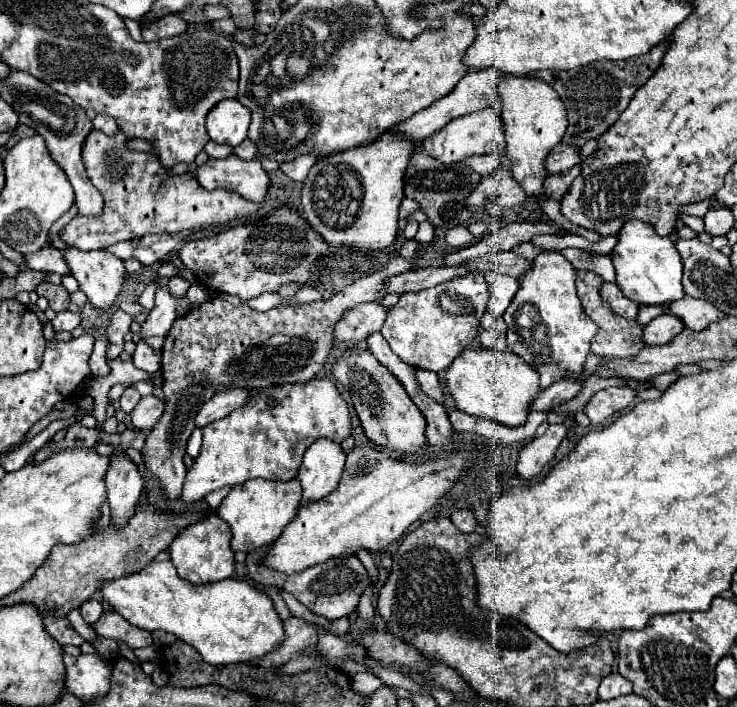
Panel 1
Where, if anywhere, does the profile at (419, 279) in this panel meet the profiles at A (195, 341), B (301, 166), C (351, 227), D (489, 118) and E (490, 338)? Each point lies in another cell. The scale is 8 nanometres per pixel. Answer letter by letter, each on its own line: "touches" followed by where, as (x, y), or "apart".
A: touches (394, 275)
B: apart
C: apart
D: apart
E: apart

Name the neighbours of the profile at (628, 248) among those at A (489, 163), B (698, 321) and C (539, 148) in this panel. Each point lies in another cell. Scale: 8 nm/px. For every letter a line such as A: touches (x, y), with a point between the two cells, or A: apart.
A: apart
B: touches (676, 299)
C: apart

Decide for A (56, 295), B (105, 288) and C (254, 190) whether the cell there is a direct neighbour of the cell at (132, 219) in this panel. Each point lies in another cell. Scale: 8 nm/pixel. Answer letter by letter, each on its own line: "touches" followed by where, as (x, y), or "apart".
A: apart
B: touches (82, 249)
C: touches (224, 189)

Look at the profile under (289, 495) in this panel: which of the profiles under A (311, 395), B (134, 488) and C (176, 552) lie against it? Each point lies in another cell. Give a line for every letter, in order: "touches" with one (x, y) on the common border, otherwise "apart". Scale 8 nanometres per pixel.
A: touches (265, 479)
B: apart
C: touches (229, 527)

